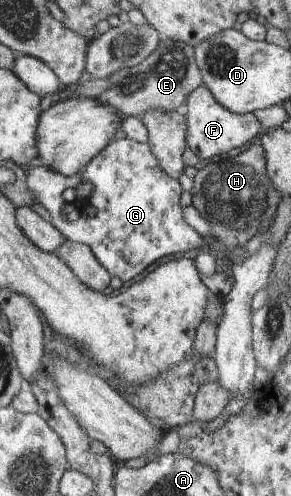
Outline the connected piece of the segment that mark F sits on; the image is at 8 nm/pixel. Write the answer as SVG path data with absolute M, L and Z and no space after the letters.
M204 84L189 95L183 109L187 121L187 141L191 151L201 159L211 159L215 155L237 149L260 131L260 121L252 113L237 114L221 105Z

